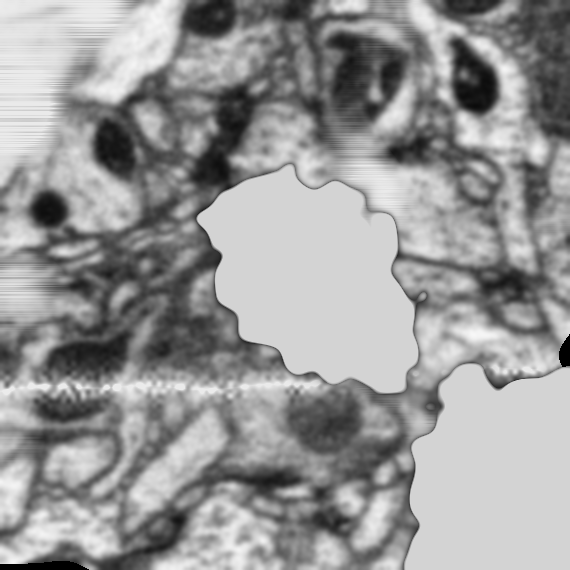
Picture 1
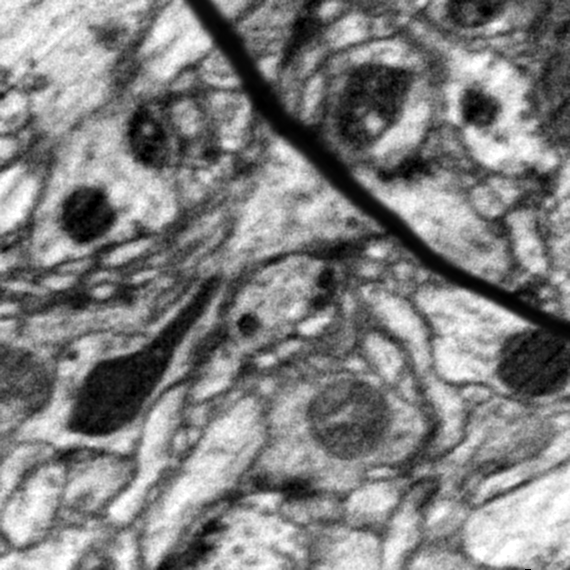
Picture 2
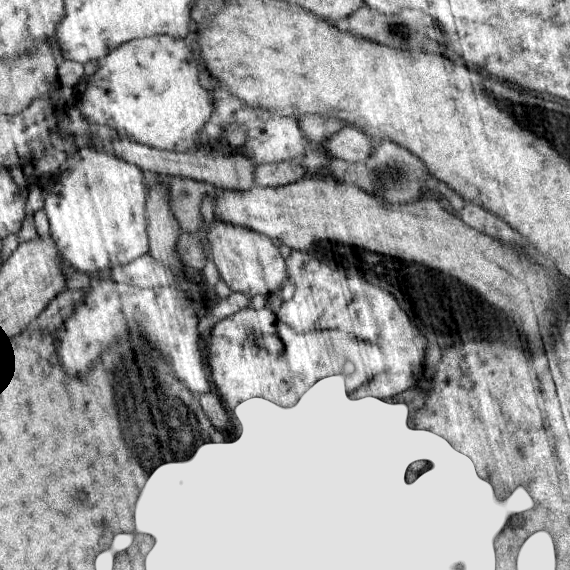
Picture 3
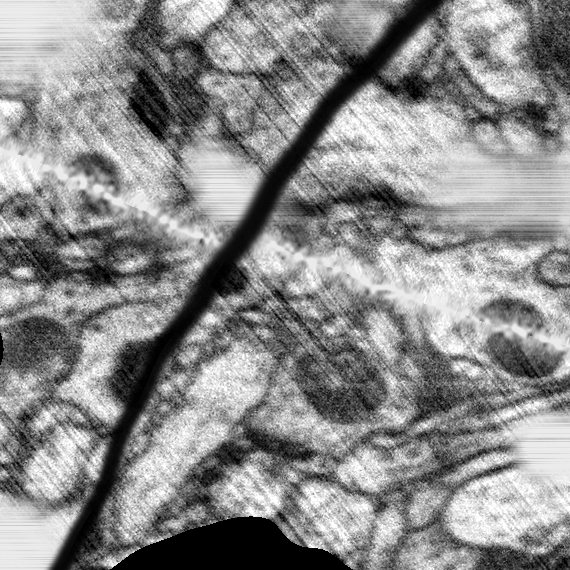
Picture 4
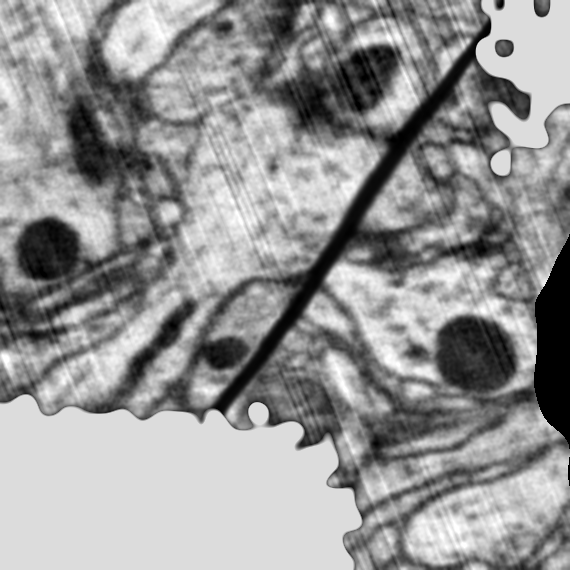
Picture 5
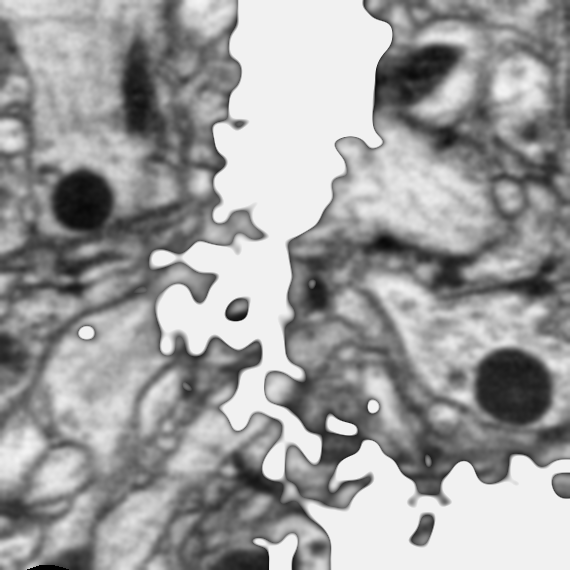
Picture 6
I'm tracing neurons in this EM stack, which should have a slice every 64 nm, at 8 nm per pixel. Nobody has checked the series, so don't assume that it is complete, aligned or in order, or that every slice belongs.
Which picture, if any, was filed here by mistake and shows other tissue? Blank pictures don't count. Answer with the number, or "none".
3

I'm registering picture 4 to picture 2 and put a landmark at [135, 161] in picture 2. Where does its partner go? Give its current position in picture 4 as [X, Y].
[140, 136]

